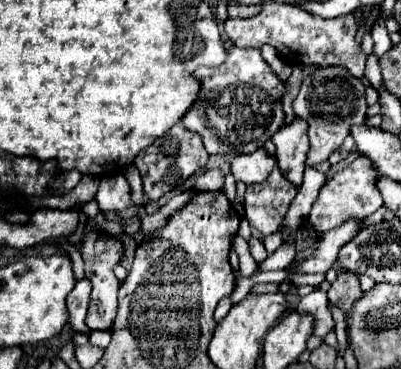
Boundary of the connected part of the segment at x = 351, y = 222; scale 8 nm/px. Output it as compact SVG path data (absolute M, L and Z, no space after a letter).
M348 218L340 226L328 230L328 232L322 232L320 240L318 240L318 248L314 250L314 254L308 260L304 260L300 264L298 270L302 274L306 274L306 272L326 274L334 266L338 250L344 244L348 244L362 228L364 228L364 220L360 220L360 218Z

